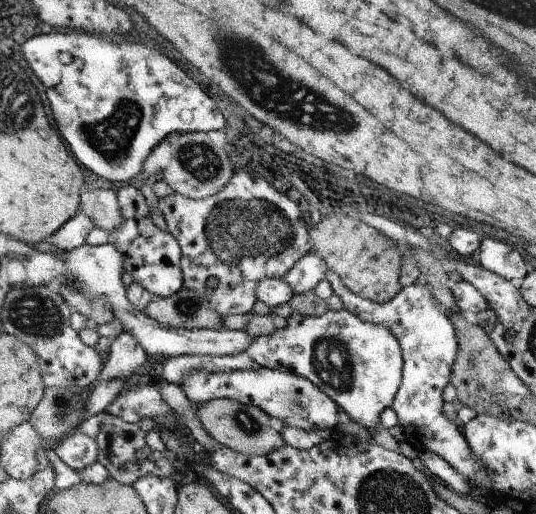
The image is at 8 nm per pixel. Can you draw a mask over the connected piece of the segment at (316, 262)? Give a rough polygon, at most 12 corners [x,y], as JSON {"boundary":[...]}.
{"boundary":[[306,253],[284,276],[293,295],[312,291],[328,266]]}

